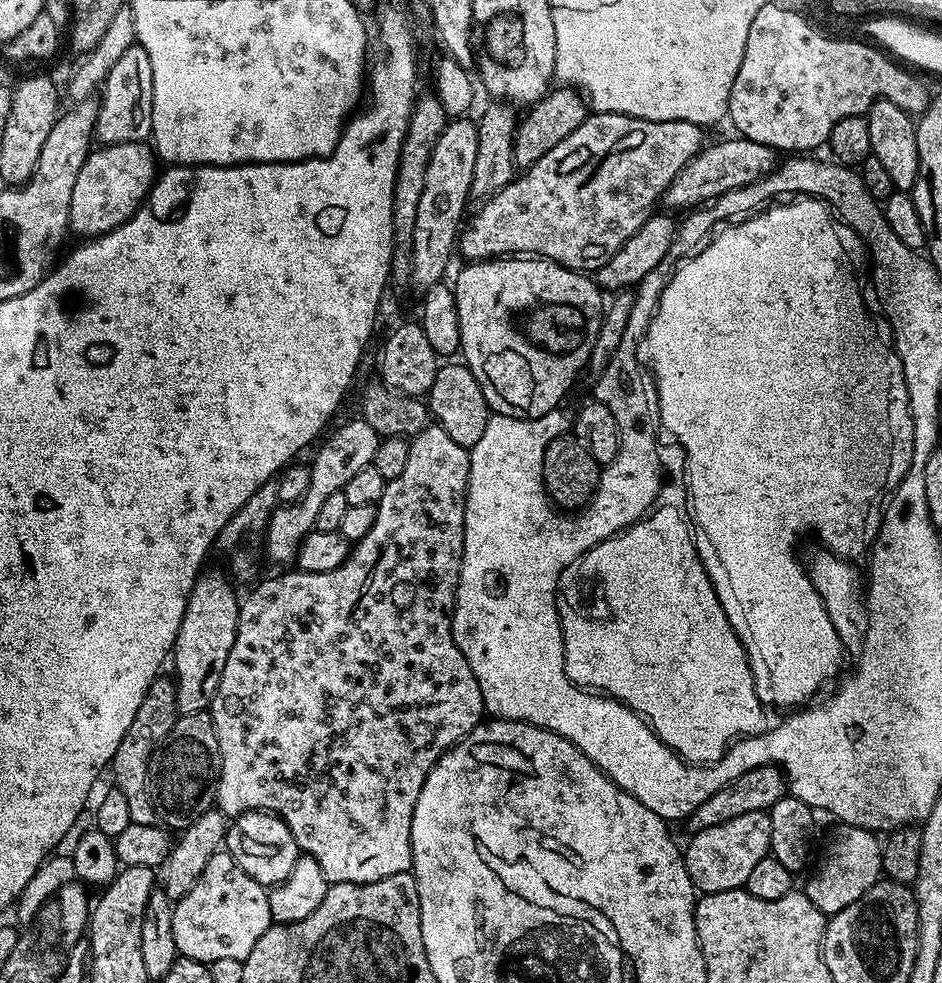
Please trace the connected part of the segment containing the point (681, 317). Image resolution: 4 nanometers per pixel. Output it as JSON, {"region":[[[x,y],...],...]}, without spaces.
{"region":[[[781,189],[781,192],[771,192],[748,208],[728,213],[728,216],[719,216],[713,221],[711,229],[706,230],[705,239],[700,245],[677,264],[652,316],[652,331],[640,349],[643,359],[655,365],[659,373],[664,420],[687,445],[685,468],[692,482],[686,508],[692,511],[691,523],[698,532],[700,527],[701,534],[716,551],[716,560],[720,563],[736,604],[736,612],[735,608],[729,611],[728,621],[732,631],[744,644],[745,655],[755,678],[756,696],[761,704],[769,707],[796,708],[807,703],[804,701],[839,670],[844,657],[842,643],[829,618],[824,600],[817,594],[805,565],[800,565],[796,557],[796,543],[800,535],[813,532],[825,549],[841,558],[855,558],[863,552],[865,555],[870,548],[868,523],[872,520],[876,503],[885,499],[889,489],[899,484],[912,465],[914,426],[904,367],[889,333],[883,327],[880,329],[875,318],[868,313],[864,296],[860,293],[860,284],[852,273],[852,264],[866,256],[866,246],[857,238],[856,231],[847,224],[835,203],[817,191]]]}

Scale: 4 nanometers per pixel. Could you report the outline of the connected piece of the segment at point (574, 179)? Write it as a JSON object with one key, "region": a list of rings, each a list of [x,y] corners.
{"region":[[[597,112],[589,115],[572,134],[558,142],[544,157],[538,158],[532,165],[525,167],[511,184],[506,185],[499,192],[495,192],[494,195],[479,205],[481,208],[473,214],[472,221],[470,221],[470,216],[459,233],[459,255],[461,252],[465,256],[463,258],[465,261],[475,262],[477,260],[504,258],[509,254],[535,254],[545,260],[552,260],[555,264],[573,268],[575,272],[594,274],[602,266],[606,266],[606,262],[610,262],[610,258],[614,258],[614,254],[618,254],[618,250],[626,242],[626,238],[630,238],[630,234],[637,232],[647,222],[648,217],[653,215],[655,208],[652,207],[661,203],[664,192],[670,186],[670,182],[674,182],[678,170],[682,170],[682,166],[686,162],[690,162],[690,158],[694,158],[700,153],[700,149],[705,143],[704,132],[705,129],[694,122],[678,122],[677,120],[674,122],[650,122],[642,118],[623,116],[613,112]]]}

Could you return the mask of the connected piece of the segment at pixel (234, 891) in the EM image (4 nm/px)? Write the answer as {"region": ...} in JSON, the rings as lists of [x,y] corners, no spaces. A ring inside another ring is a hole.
{"region":[[[227,850],[216,852],[206,862],[206,868],[172,909],[174,942],[177,953],[185,960],[197,960],[210,965],[218,958],[245,960],[254,950],[254,942],[266,934],[274,921],[265,885],[258,883]]]}

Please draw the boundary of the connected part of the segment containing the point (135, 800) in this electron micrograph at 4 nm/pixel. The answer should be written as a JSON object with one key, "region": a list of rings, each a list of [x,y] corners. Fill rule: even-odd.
{"region":[[[159,676],[148,688],[142,698],[142,706],[138,706],[138,714],[134,714],[134,722],[130,722],[130,730],[118,742],[118,750],[110,765],[110,773],[115,787],[126,794],[126,806],[130,810],[130,818],[134,824],[155,824],[158,820],[156,804],[152,801],[152,783],[148,777],[148,763],[152,752],[170,734],[174,722],[178,719],[176,711],[176,686],[166,676]]]}

